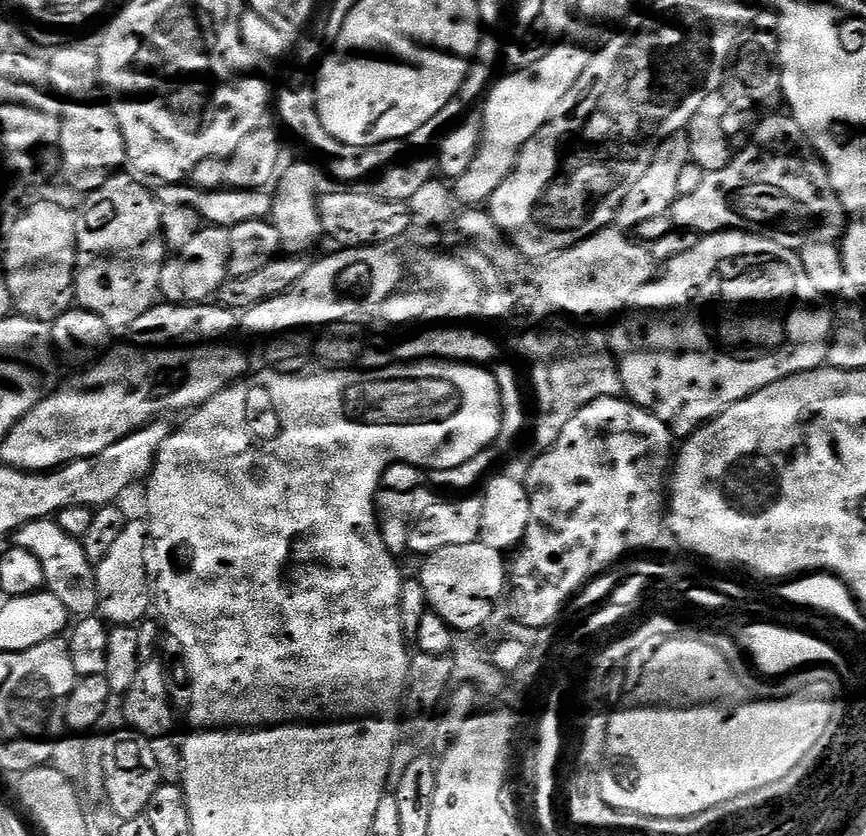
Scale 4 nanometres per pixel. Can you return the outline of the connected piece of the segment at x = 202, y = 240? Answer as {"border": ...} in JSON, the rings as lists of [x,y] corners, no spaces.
{"border":[[[204,226],[186,246],[182,246],[175,254],[164,261],[164,269],[160,275],[160,296],[170,304],[202,304],[211,301],[216,291],[227,280],[230,273],[230,238],[228,229]]]}

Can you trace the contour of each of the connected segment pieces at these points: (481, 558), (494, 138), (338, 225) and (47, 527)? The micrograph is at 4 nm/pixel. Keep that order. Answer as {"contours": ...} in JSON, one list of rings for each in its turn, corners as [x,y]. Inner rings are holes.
{"contours":[[[[477,542],[470,546],[450,546],[441,552],[435,552],[423,561],[420,568],[420,588],[428,599],[427,607],[437,612],[457,633],[475,634],[492,616],[500,595],[506,592],[506,564],[504,568],[505,553]]],[[[557,42],[550,51],[529,68],[509,71],[487,89],[483,97],[484,116],[480,126],[480,145],[466,172],[454,181],[454,196],[464,206],[483,205],[506,182],[508,175],[516,168],[520,151],[548,124],[556,112],[558,102],[570,94],[570,86],[582,78],[582,70],[590,62],[592,52],[580,44]],[[500,80],[500,81],[499,81]]],[[[371,190],[364,192],[328,192],[319,197],[320,227],[325,237],[337,240],[340,248],[365,248],[371,244],[388,244],[404,235],[408,227],[414,224],[411,207],[403,200],[378,198]]],[[[52,518],[31,520],[29,524],[24,524],[17,528],[12,533],[10,540],[15,547],[22,550],[30,550],[34,554],[34,558],[38,558],[38,562],[42,562],[47,591],[52,592],[54,598],[58,598],[58,602],[62,602],[62,606],[66,606],[68,613],[76,618],[95,617],[97,615],[96,569],[90,562],[90,558],[86,558],[86,550],[81,541],[75,540],[70,534],[66,534],[66,530],[62,530],[62,526],[58,526],[55,519]]]]}

